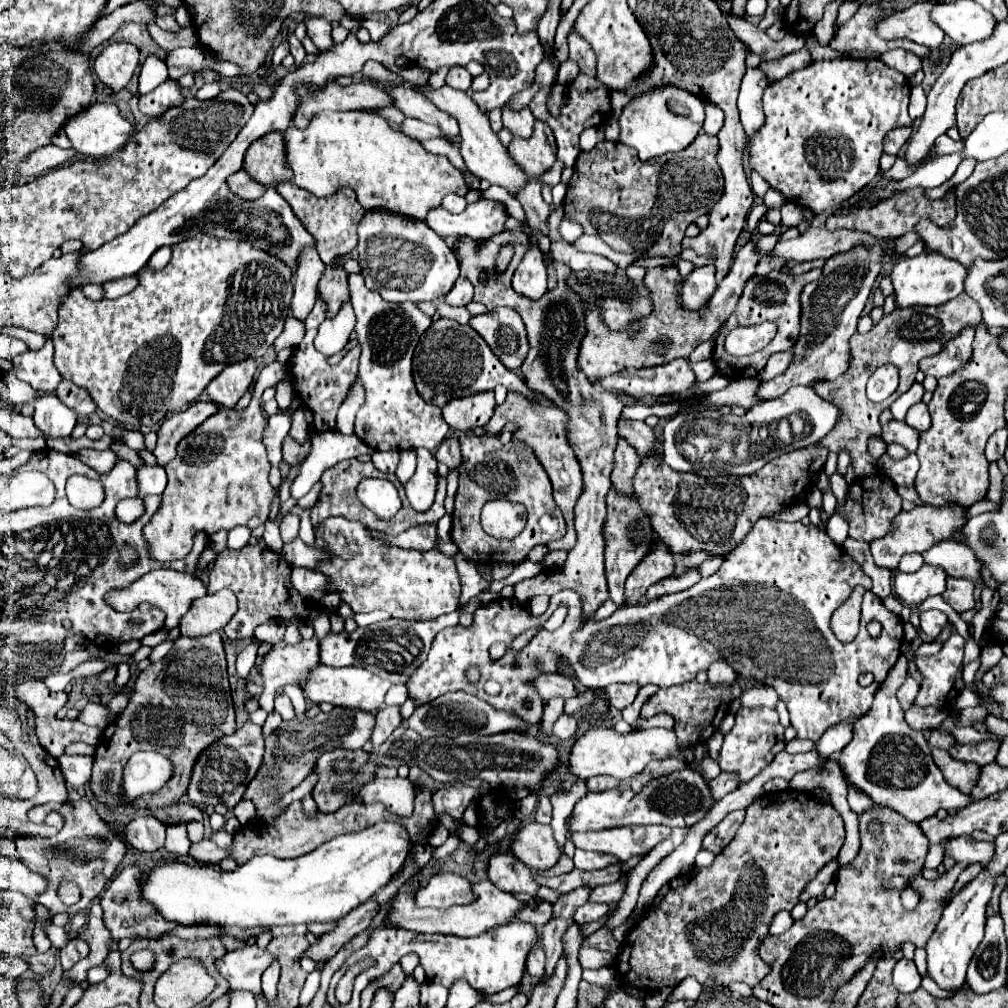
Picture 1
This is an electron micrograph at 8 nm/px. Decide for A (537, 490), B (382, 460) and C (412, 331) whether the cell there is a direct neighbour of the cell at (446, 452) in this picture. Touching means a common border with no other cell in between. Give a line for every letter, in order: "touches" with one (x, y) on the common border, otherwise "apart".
A: touches (460, 451)
B: apart
C: touches (441, 442)

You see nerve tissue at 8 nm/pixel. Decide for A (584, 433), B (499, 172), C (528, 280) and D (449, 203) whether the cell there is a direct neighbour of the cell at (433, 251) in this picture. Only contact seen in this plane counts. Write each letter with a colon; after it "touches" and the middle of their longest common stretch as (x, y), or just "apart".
A: touches (458, 263)
B: apart
C: apart
D: apart

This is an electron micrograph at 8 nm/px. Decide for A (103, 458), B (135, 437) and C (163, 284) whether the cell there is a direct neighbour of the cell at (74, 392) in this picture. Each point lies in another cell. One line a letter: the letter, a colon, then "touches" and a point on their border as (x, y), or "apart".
A: apart
B: apart
C: touches (85, 388)

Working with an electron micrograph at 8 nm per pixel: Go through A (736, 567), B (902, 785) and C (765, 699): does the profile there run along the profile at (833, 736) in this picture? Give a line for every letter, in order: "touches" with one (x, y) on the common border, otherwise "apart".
A: touches (832, 726)
B: touches (849, 741)
C: apart

